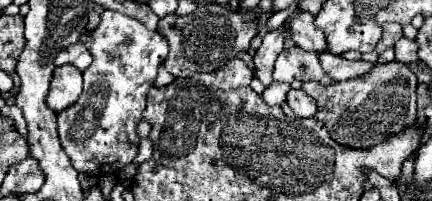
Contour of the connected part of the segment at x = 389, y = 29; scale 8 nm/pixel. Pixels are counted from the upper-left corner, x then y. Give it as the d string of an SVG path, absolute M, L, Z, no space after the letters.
M384 24L384 34L380 38L380 42L376 44L376 52L384 52L386 48L394 46L394 42L402 38L402 26L400 24Z

